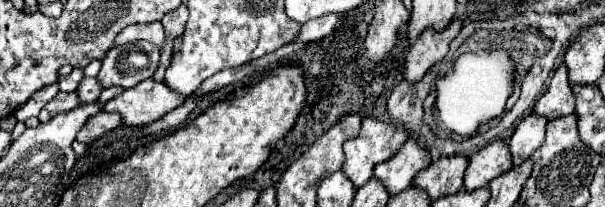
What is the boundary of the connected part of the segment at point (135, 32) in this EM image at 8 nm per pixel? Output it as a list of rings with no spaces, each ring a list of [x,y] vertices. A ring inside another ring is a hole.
[[[161,22],[131,24],[131,26],[127,26],[127,30],[123,30],[119,34],[119,38],[115,40],[115,46],[129,44],[129,42],[135,42],[135,40],[149,40],[157,48],[163,48],[163,44],[165,44],[165,28],[163,28]]]

